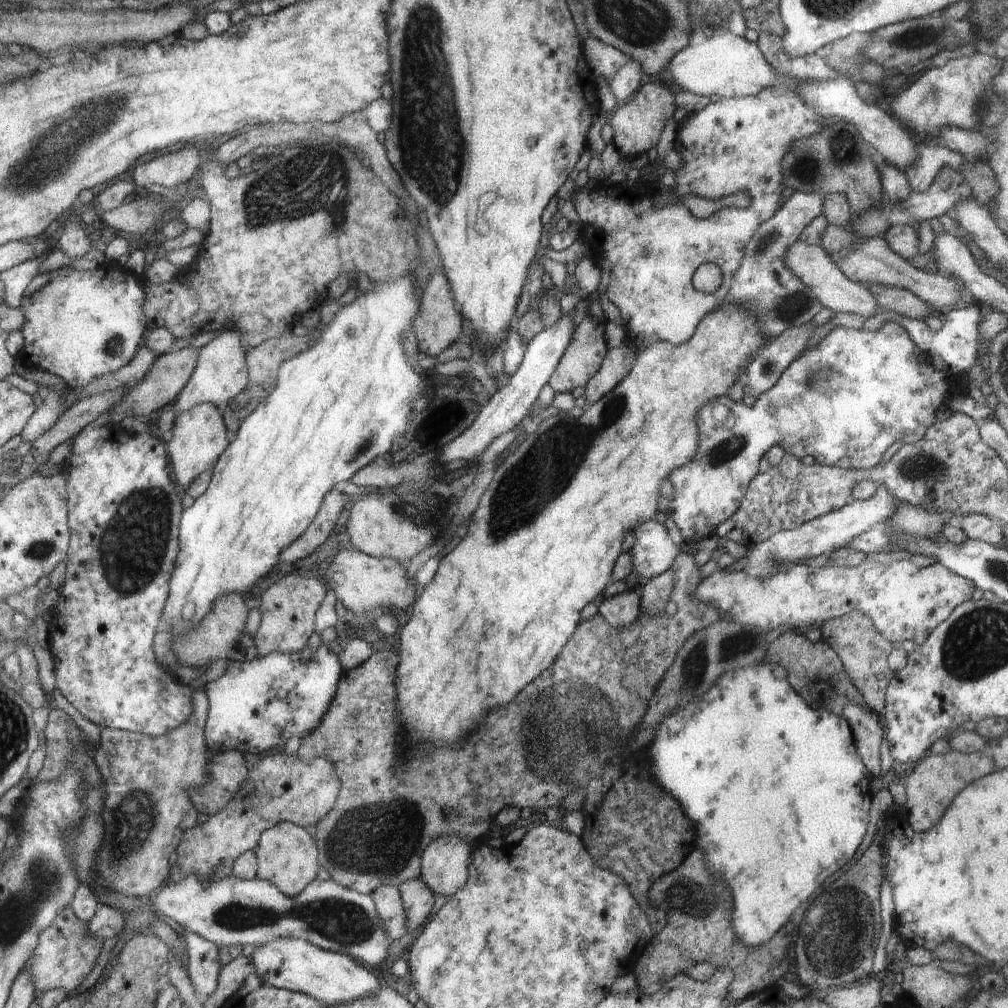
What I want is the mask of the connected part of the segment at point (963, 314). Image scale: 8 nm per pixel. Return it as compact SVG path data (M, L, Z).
M969 300L965 308L946 310L941 313L943 317L943 326L939 331L932 331L924 320L919 321L900 316L897 322L906 329L910 338L922 349L922 352L930 356L940 356L946 362L947 369L950 372L970 371L971 368L979 362L979 337L980 323L984 320L983 308Z

